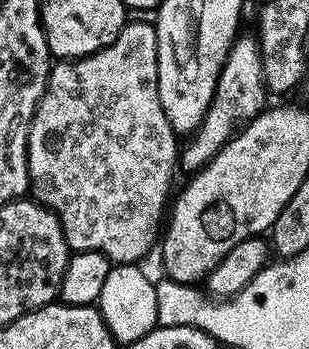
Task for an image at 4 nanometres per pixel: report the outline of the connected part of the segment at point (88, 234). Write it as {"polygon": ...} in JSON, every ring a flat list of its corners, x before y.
{"polygon":[[127,22,120,30,116,42,104,46,98,52,93,52,91,56,81,56,79,60,69,62,58,62,51,67,42,100,38,104,38,109,34,111,34,120,30,123,30,133,26,143,26,161,30,175,29,195,44,207,51,208,58,216,60,226,64,230,66,245,69,246,71,253,99,252,108,257,111,265,138,264,149,254,153,244,155,247,164,224,162,211,165,208,167,211,172,200,170,187,174,184,174,171,179,171,180,168,180,140,178,144,177,139,179,140,179,137,166,117,158,89,158,29,155,25,144,22]]}

